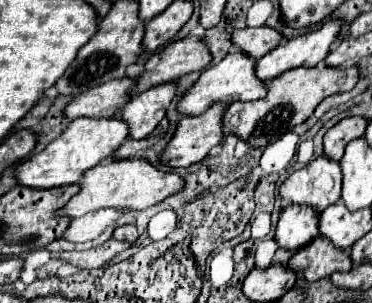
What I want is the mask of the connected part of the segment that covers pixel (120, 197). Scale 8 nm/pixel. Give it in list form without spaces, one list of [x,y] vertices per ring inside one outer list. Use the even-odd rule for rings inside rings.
[[[110,158],[84,172],[80,180],[80,192],[74,194],[62,210],[58,210],[58,216],[74,220],[92,210],[102,210],[102,208],[144,210],[144,208],[150,208],[162,202],[166,196],[182,190],[182,186],[184,186],[184,180],[178,174],[160,172],[152,164],[148,164],[144,158],[134,158],[134,160],[112,160]]]

